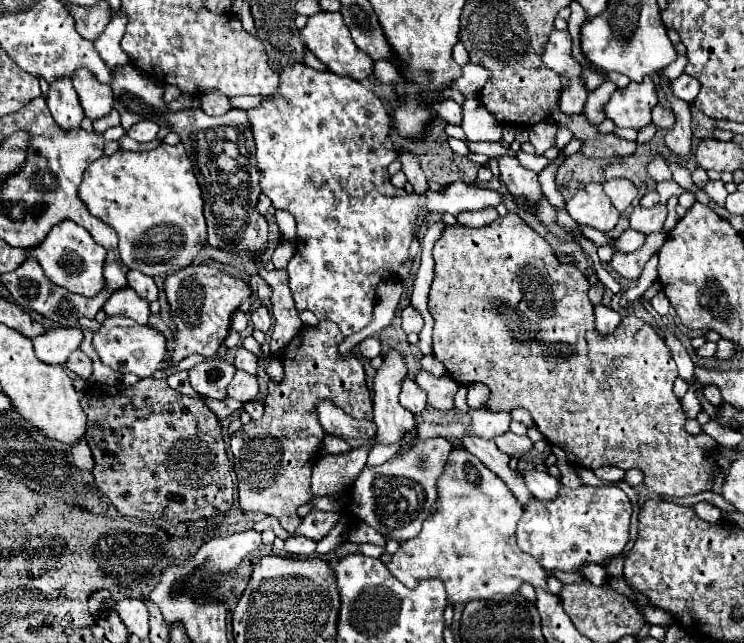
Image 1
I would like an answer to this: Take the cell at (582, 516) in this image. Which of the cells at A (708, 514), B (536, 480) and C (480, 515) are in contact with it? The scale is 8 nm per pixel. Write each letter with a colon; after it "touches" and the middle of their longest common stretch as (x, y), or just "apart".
A: apart
B: touches (550, 500)
C: touches (525, 551)

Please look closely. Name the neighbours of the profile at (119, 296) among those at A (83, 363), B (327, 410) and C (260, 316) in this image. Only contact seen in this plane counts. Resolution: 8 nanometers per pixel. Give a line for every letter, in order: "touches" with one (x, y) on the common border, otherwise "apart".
A: apart
B: apart
C: apart

